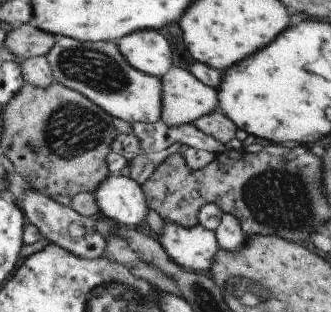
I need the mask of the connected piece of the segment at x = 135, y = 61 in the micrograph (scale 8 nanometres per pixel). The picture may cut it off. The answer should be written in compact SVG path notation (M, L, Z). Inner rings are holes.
M139 30L121 38L121 52L131 66L158 79L163 77L173 64L169 42L157 30Z

